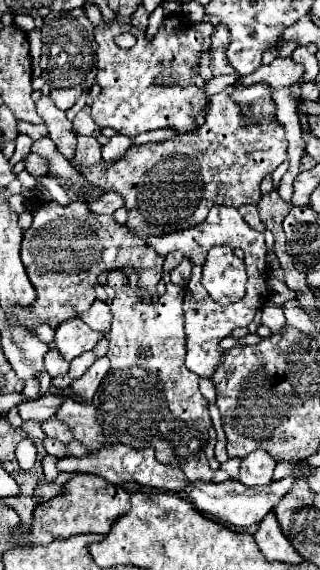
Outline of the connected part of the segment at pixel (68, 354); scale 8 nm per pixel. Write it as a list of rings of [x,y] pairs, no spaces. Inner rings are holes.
[[[70,319],[64,321],[58,329],[56,329],[56,337],[54,343],[60,351],[60,355],[66,361],[72,361],[74,357],[78,357],[84,351],[90,351],[96,347],[96,343],[104,337],[104,333],[98,333],[94,329],[90,329],[82,319]]]

